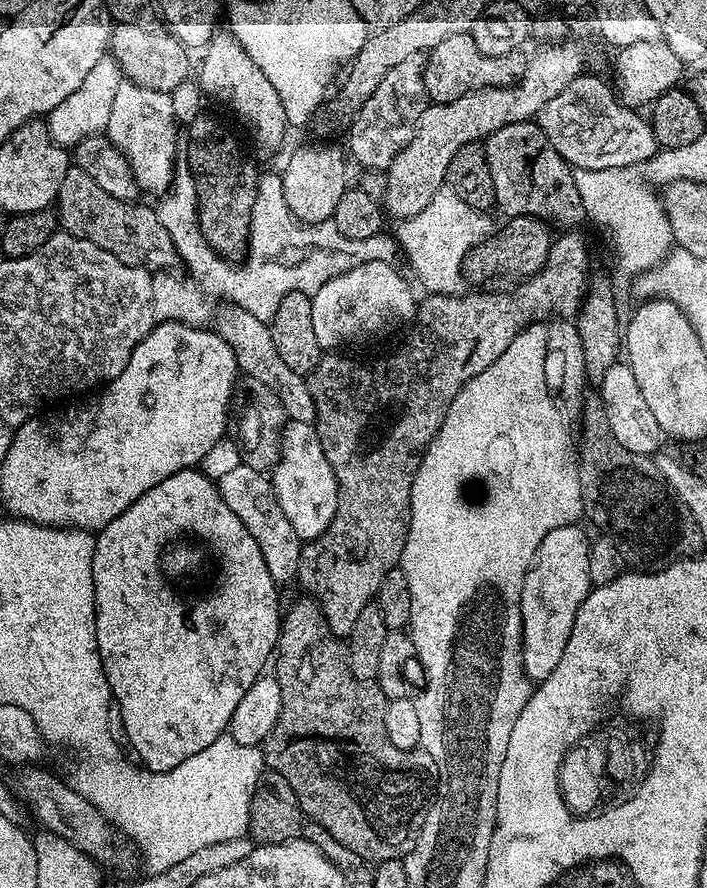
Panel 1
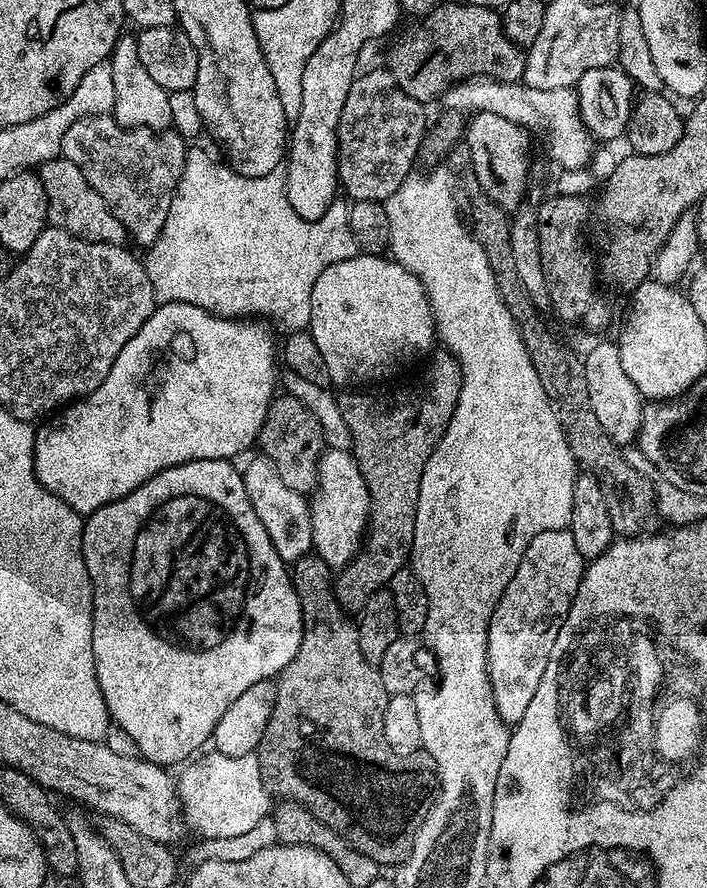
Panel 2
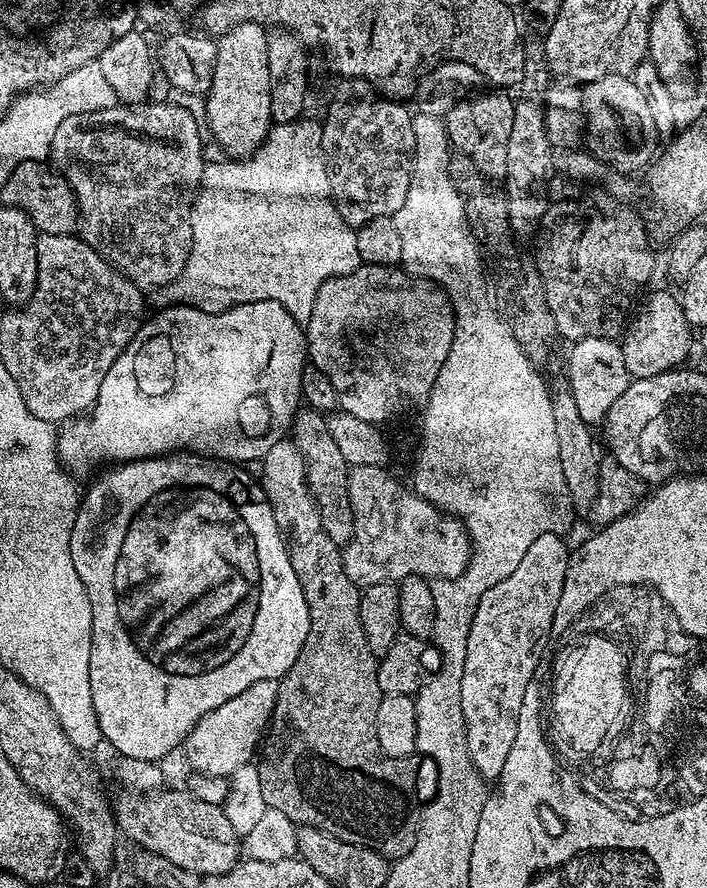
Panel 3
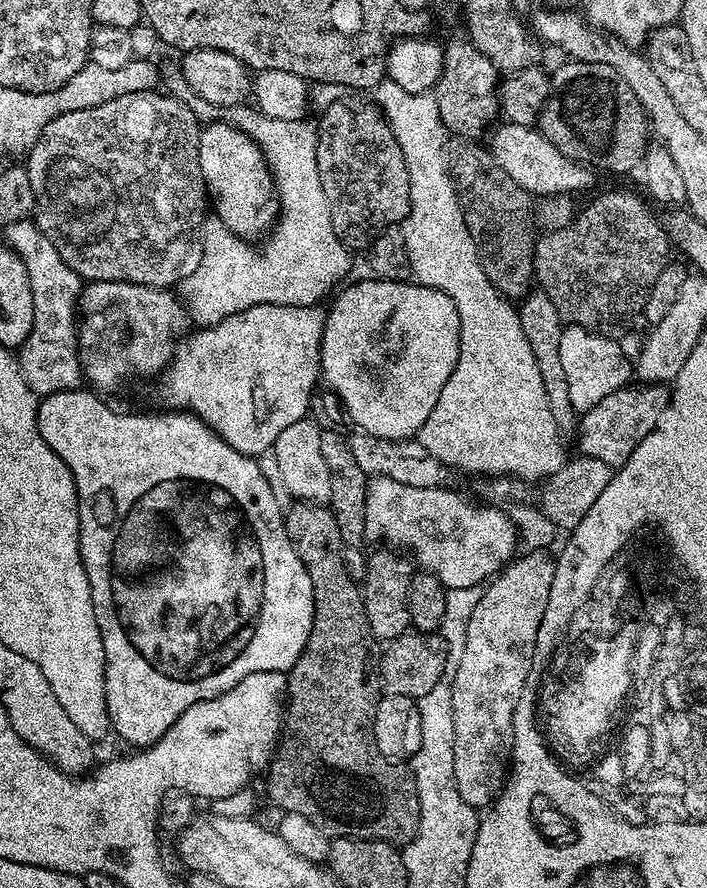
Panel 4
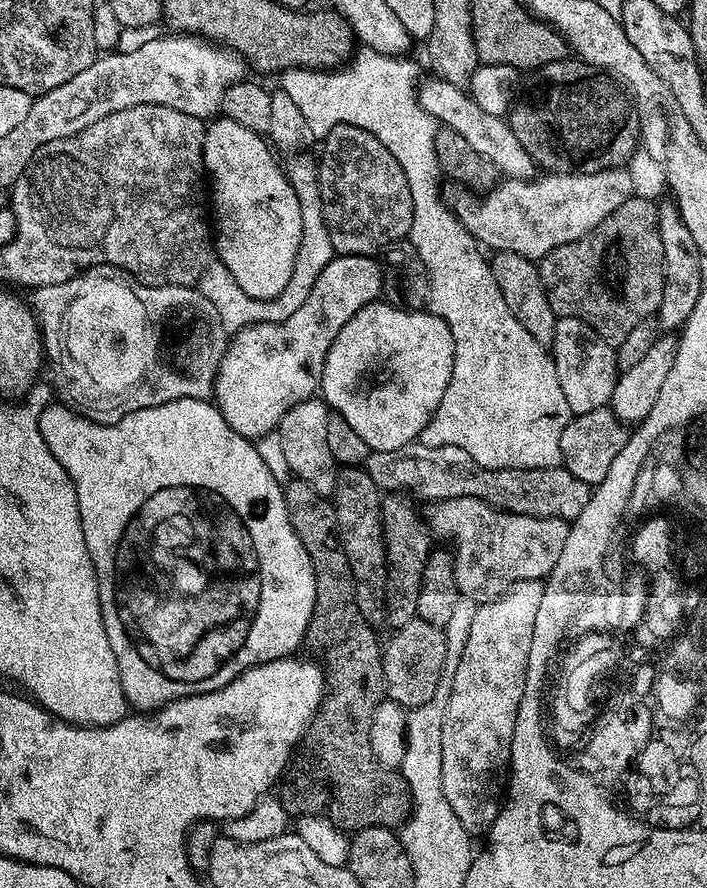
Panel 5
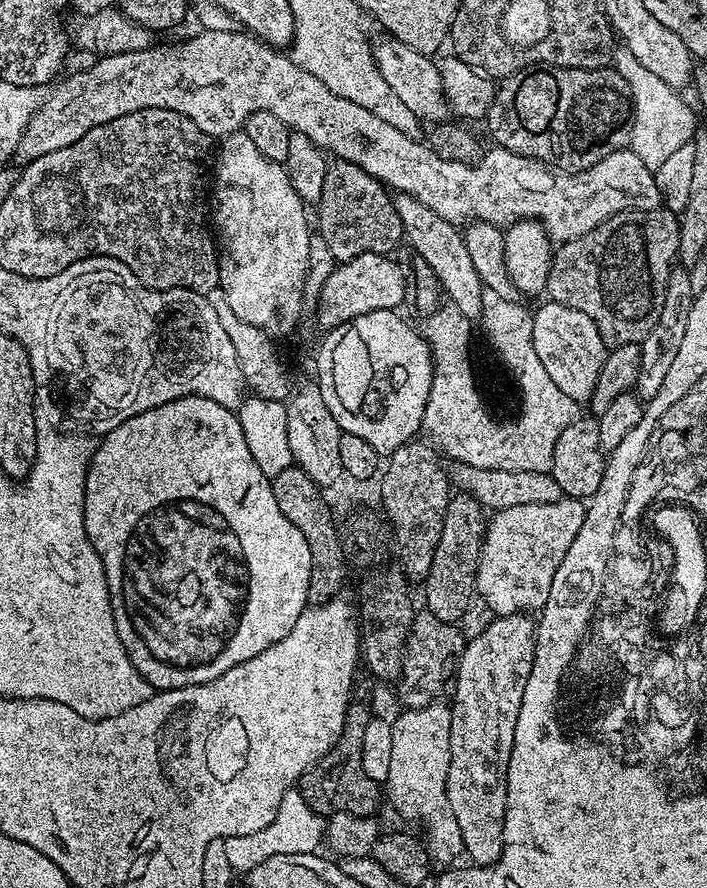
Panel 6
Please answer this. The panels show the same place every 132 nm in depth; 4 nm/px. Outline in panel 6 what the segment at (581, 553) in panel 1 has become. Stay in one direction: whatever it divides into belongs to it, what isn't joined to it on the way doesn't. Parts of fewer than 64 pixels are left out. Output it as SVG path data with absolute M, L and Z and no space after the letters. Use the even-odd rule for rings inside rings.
M519 612L509 616L496 616L477 634L469 639L464 646L464 653L460 656L460 664L456 667L454 687L451 689L450 707L452 721L450 722L450 770L446 778L446 794L450 802L450 810L454 810L454 818L458 822L458 830L462 830L464 843L463 855L469 856L471 863L476 866L492 864L502 854L504 845L504 819L506 818L506 790L508 789L508 767L510 754L514 750L514 726L518 726L518 710L522 706L522 694L526 691L526 678L530 678L530 670L534 666L536 657L536 624L531 615Z

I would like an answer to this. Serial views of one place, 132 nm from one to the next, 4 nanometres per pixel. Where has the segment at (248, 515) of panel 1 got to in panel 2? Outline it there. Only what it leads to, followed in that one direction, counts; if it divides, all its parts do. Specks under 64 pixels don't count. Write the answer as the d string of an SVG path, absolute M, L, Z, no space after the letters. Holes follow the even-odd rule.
M259 454L251 468L243 474L246 486L246 498L250 498L250 506L254 506L254 514L258 514L258 522L266 526L266 534L270 534L270 542L274 542L274 550L286 562L294 562L298 558L309 555L312 547L312 514L310 504L301 493L290 490L282 478L278 478L278 469L273 460Z

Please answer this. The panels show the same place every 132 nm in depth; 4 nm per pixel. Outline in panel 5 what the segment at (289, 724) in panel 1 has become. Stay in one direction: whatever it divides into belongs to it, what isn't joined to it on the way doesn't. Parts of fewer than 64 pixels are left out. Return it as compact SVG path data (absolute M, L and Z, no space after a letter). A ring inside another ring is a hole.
M293 479L285 483L283 490L286 514L290 514L290 526L294 526L302 546L306 546L306 554L310 554L316 579L316 597L308 623L306 644L307 647L317 648L328 659L328 664L326 663L324 701L316 711L312 727L304 733L298 751L289 760L279 785L280 808L296 812L297 817L321 816L345 830L359 830L370 826L399 829L412 815L412 795L399 771L382 766L378 758L374 758L374 750L370 750L370 722L374 722L374 710L378 710L380 703L386 699L382 670L384 657L381 641L376 641L377 629L368 624L366 618L362 618L362 610L358 610L350 562L340 544L340 534L336 531L336 505L329 497L318 494L314 486L301 480Z

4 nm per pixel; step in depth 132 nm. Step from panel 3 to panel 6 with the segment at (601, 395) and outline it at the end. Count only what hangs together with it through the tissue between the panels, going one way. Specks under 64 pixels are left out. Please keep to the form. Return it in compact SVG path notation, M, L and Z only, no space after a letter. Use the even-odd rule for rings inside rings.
M555 302L547 303L532 312L534 350L538 353L546 374L550 374L562 394L567 394L577 402L591 401L598 373L602 370L602 362L608 357L609 349L602 334L598 334L598 326L594 326L594 322L590 322L590 318L582 314L582 310L570 310L570 306Z

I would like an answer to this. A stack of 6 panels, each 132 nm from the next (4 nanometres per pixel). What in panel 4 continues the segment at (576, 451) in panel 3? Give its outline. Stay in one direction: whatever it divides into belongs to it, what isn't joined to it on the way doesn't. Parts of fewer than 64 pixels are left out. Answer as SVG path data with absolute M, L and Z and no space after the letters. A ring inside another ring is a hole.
M539 290L529 291L519 301L518 311L522 322L522 334L526 334L526 342L530 342L530 350L534 350L534 362L538 362L538 374L542 374L542 382L546 386L546 402L550 402L550 414L554 414L557 429L564 434L575 433L578 427L578 413L570 406L570 390L566 386L566 369L562 367L562 358L558 354L558 346L562 346L562 334L565 323L560 319L558 310L554 310L554 302L546 293Z

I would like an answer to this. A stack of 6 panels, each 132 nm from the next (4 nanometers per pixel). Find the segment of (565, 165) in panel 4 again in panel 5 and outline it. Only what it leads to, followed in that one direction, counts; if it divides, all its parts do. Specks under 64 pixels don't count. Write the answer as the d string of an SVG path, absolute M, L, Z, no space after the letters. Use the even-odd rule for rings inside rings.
M435 78L426 80L418 88L420 105L426 114L436 119L437 125L462 134L462 138L466 138L466 142L470 142L470 146L474 146L474 150L478 150L478 154L482 154L482 158L486 158L501 177L527 180L537 171L537 164L530 158L530 154L526 154L526 149L522 147L522 142L518 142L518 137L505 117L481 110L478 102L474 102L474 98L459 84Z

